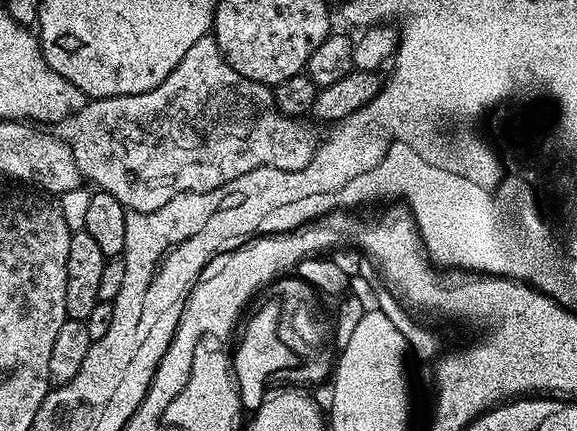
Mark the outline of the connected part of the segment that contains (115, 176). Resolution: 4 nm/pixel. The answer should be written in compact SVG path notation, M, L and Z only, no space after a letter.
M209 35L198 39L198 43L194 43L194 47L186 51L186 59L182 59L182 63L178 63L178 67L174 67L174 71L170 71L170 75L166 75L166 79L158 83L158 87L138 95L98 97L89 100L88 104L77 109L71 117L59 122L58 135L65 143L72 146L74 163L78 163L78 171L85 182L93 181L97 190L114 195L118 203L122 203L125 209L133 213L149 213L158 211L158 207L166 207L166 203L170 203L170 199L177 193L205 193L230 183L230 179L238 179L238 175L246 175L264 165L272 165L282 171L298 171L306 167L310 159L314 159L318 144L318 136L316 137L315 131L306 122L307 120L287 117L286 114L281 113L276 108L275 92L269 86L258 83L254 79L246 79L246 75L240 75L238 71L234 71L234 67L230 67L230 63L220 53L215 36Z

